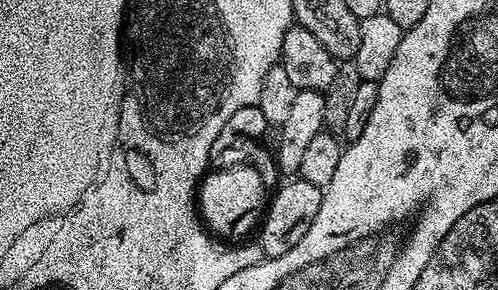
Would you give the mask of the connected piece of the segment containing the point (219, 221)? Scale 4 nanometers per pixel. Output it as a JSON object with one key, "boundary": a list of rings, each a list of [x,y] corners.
{"boundary":[[[231,164],[226,168],[212,169],[202,179],[197,191],[197,206],[208,231],[223,240],[243,238],[251,229],[254,231],[264,217],[268,202],[269,190],[267,194],[262,176],[251,166]]]}

